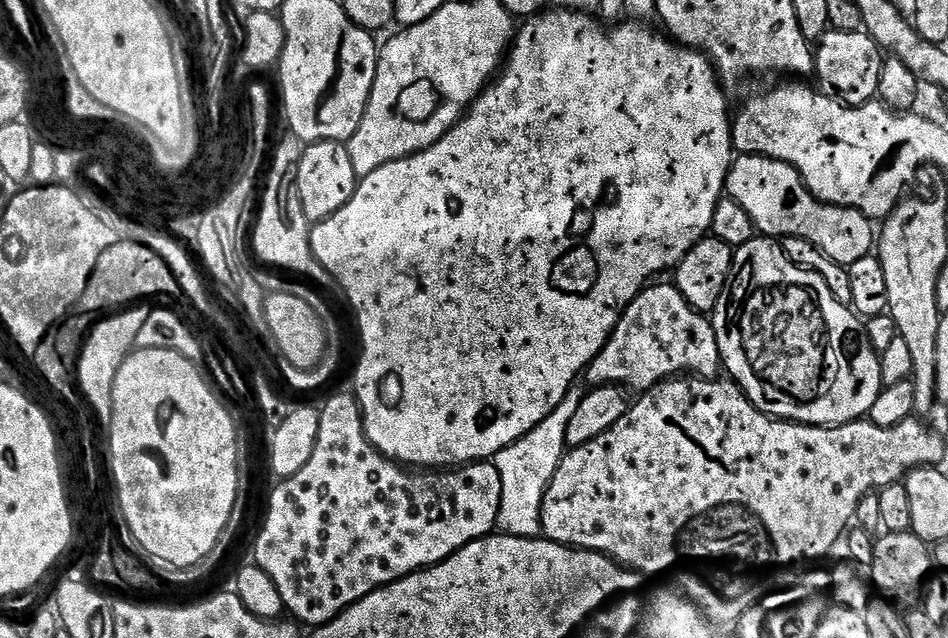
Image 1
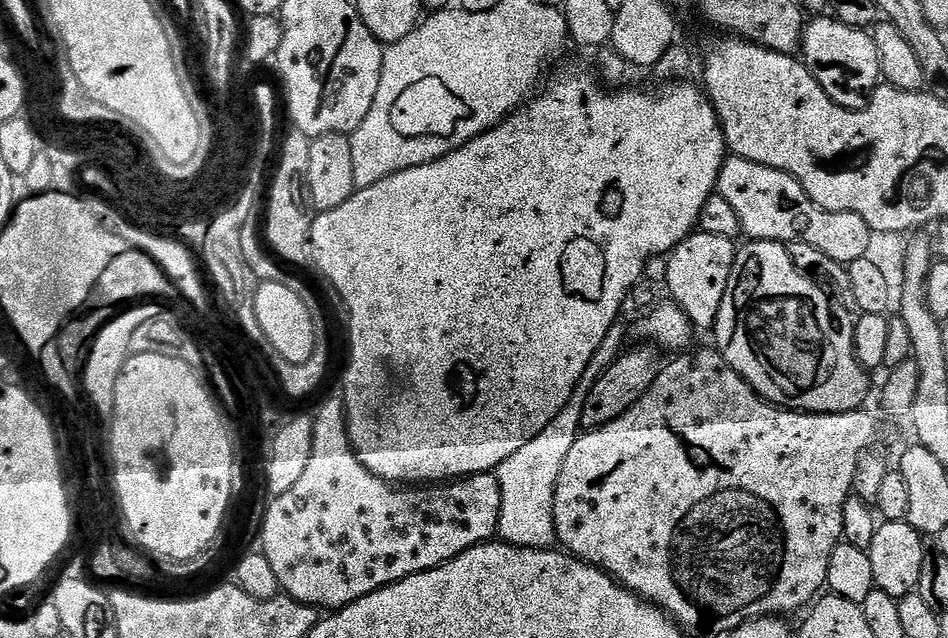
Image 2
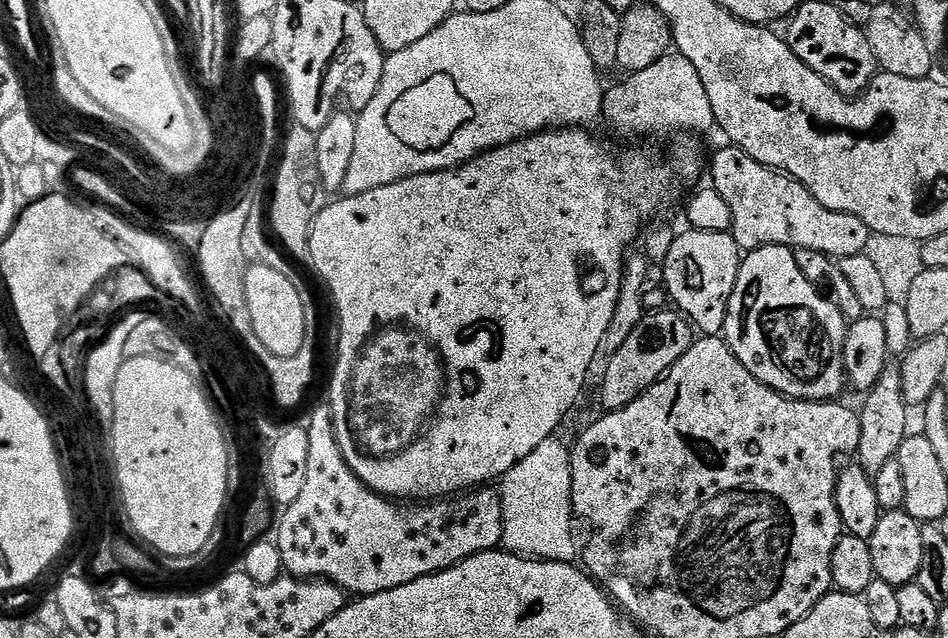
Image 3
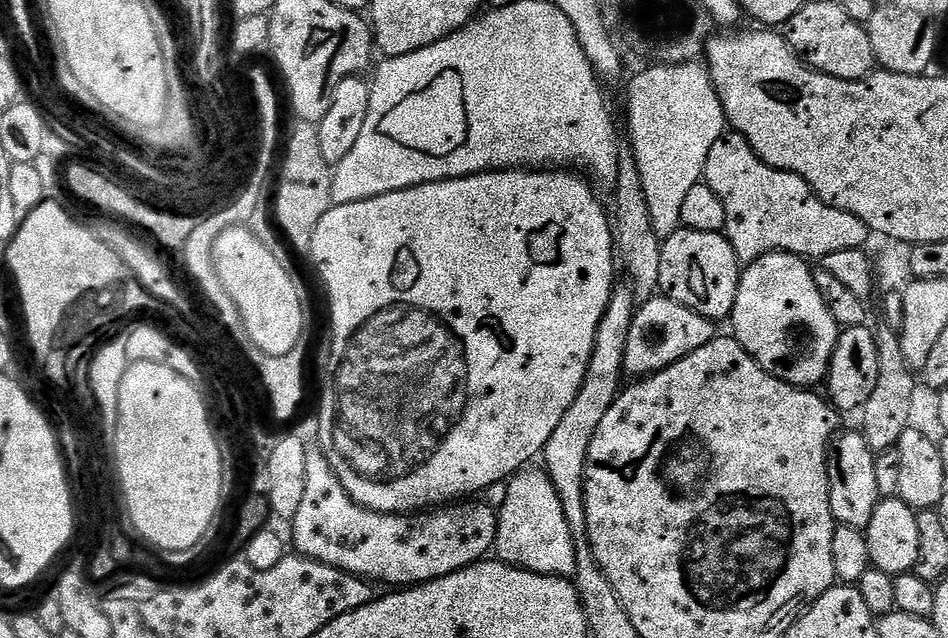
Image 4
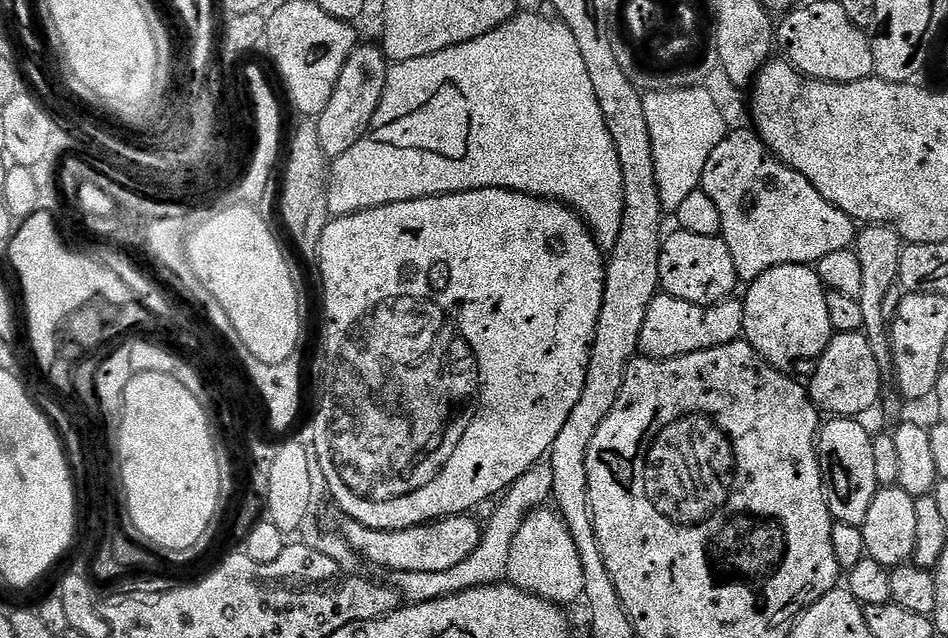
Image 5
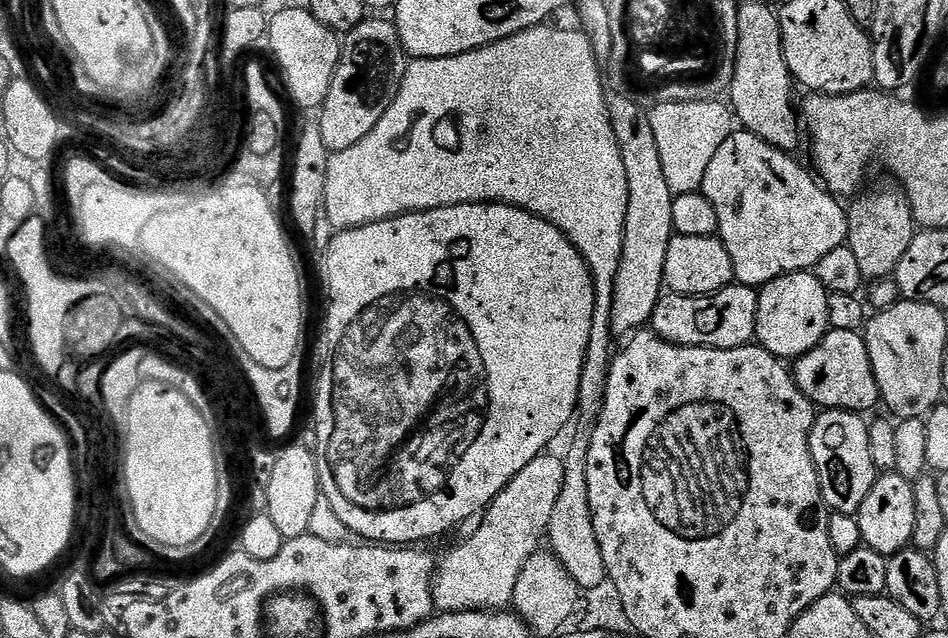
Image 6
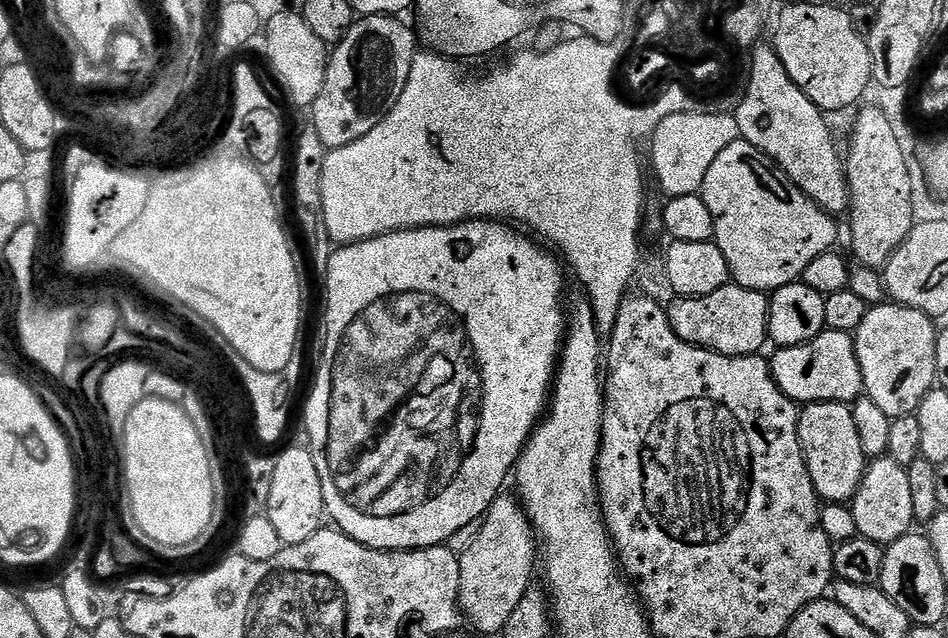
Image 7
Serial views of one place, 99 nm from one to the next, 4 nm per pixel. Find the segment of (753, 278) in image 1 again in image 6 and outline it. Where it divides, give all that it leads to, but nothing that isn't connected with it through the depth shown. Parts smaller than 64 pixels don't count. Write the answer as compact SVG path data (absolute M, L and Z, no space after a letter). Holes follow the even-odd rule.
M812 270L791 272L763 285L758 292L756 322L756 340L760 347L783 360L796 360L814 350L830 330L826 314L828 293Z

